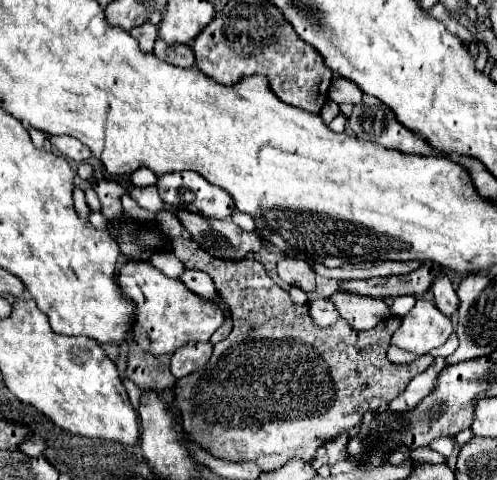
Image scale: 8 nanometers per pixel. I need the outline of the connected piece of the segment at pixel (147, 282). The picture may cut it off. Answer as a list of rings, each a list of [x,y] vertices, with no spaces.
[[[127,262],[119,270],[119,288],[127,300],[135,304],[133,340],[147,354],[173,354],[189,342],[209,342],[211,334],[223,324],[223,310],[209,300],[197,298],[181,286],[179,280],[165,276],[147,262]]]

